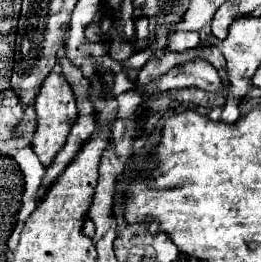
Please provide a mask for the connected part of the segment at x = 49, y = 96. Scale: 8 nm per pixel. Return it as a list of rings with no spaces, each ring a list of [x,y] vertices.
[[[51,72],[45,82],[41,84],[41,90],[35,98],[35,112],[37,112],[37,130],[33,134],[33,140],[31,140],[31,148],[33,152],[39,156],[41,164],[43,166],[49,166],[55,158],[55,154],[63,148],[65,144],[65,138],[71,130],[71,124],[75,122],[77,118],[77,106],[75,106],[75,98],[73,98],[73,92],[71,92],[71,86],[67,84],[67,80],[63,78],[63,74],[57,74],[57,72]]]

